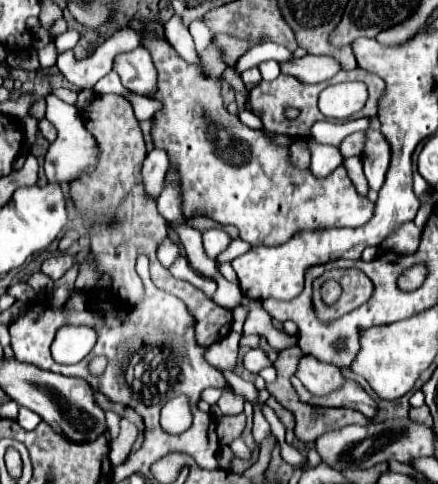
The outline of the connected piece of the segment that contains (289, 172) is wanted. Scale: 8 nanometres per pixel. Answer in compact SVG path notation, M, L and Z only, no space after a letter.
M131 19L129 27L139 33L141 45L149 49L157 69L157 89L151 97L161 101L161 109L153 115L151 137L153 147L163 149L169 155L169 165L175 167L179 173L183 215L187 215L187 219L201 215L221 225L233 225L239 229L239 239L249 245L281 245L283 241L289 241L297 231L361 227L371 219L375 203L355 191L343 167L337 167L323 179L315 177L309 169L297 169L289 161L287 145L273 143L267 135L263 135L263 131L243 125L237 115L231 115L225 109L221 97L221 81L229 65L225 63L221 49L213 41L203 53L197 55L199 63L187 63L165 37L157 37L155 31L147 31L141 21Z

